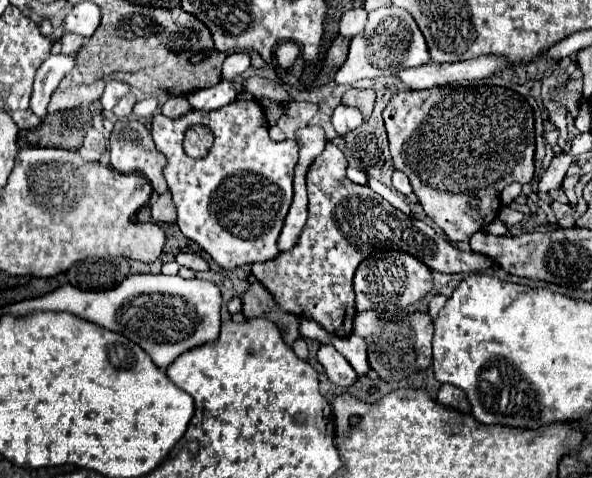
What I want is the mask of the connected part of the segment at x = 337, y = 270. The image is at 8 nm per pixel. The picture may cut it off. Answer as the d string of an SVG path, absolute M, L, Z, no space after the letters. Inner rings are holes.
M327 143L325 151L307 171L309 217L299 241L293 249L275 259L251 265L251 273L269 289L277 305L287 313L311 319L337 337L347 337L357 313L353 293L355 269L367 255L379 249L405 251L423 261L431 271L435 269L439 273L481 271L493 265L493 261L483 255L451 247L449 241L435 233L427 223L401 213L369 187L349 181L345 169L345 155L333 143ZM339 329L341 333L337 333Z

